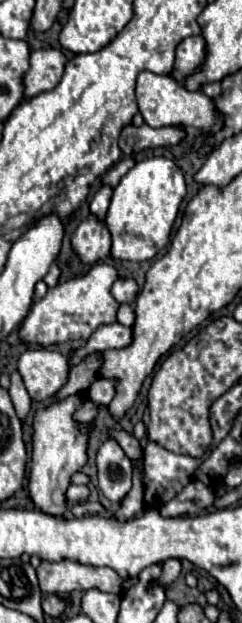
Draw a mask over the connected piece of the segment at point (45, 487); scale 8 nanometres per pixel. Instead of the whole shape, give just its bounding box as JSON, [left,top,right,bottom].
[28,396,88,516]

